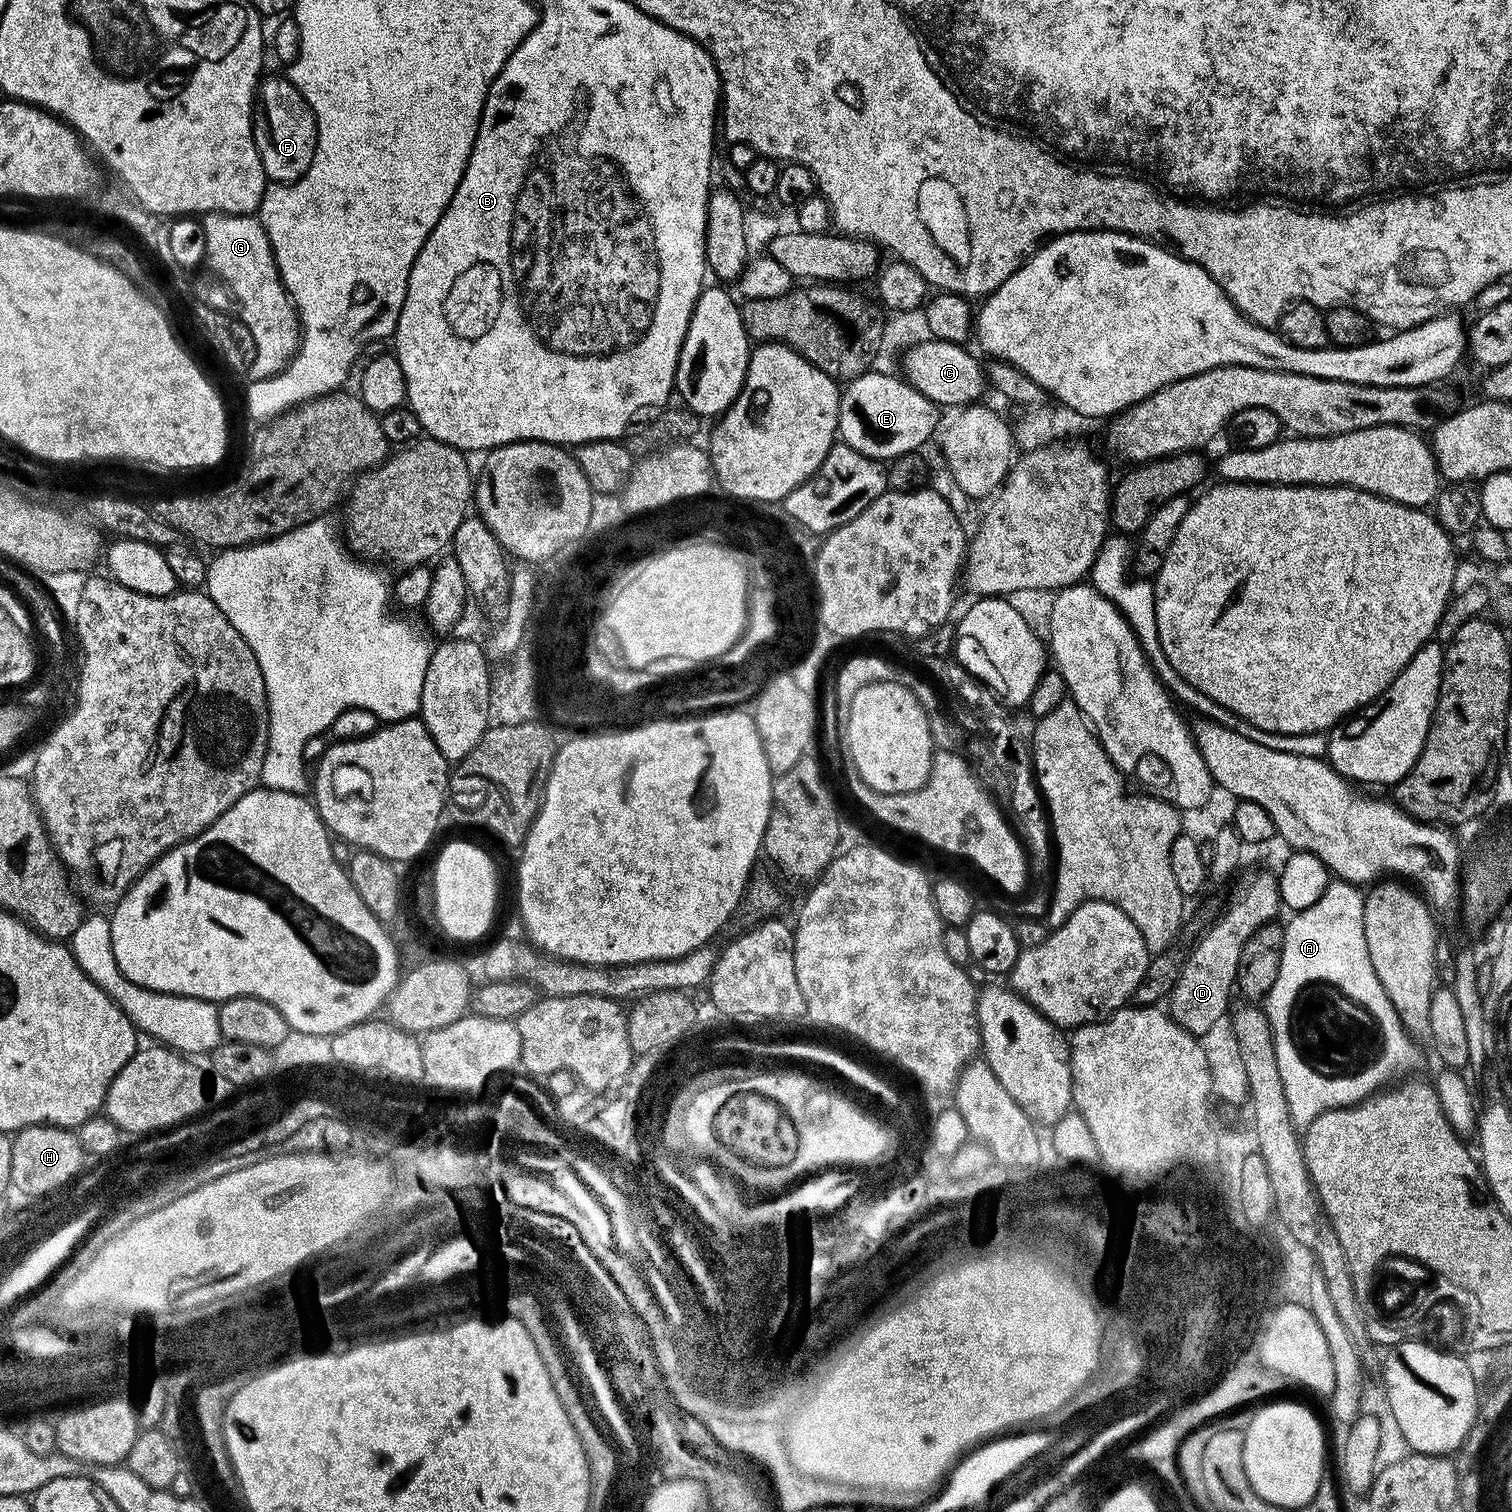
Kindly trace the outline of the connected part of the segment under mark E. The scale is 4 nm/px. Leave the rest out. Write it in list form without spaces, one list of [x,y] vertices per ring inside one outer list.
[[[869,370],[849,381],[841,391],[839,426],[841,443],[864,457],[888,462],[916,452],[935,432],[943,409],[893,373]]]

